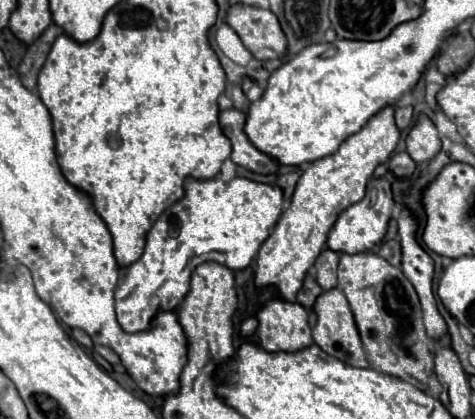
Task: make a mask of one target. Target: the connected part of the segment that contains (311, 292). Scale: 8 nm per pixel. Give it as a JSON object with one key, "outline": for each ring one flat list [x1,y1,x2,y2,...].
{"outline":[[306,274,304,284,302,284,300,292,296,294,296,300,298,300,302,306,312,308,312,306,314,306,314,300,316,300,320,294,322,294,322,288,318,286,316,278,314,278,314,276,310,276,310,274]]}

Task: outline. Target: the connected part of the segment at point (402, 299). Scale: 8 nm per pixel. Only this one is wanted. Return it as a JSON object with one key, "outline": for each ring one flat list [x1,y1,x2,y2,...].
{"outline":[[372,252,340,254,338,288,346,294,354,312,370,368,406,380,426,392,428,378,434,374,434,356,422,322,420,300,404,272]]}

